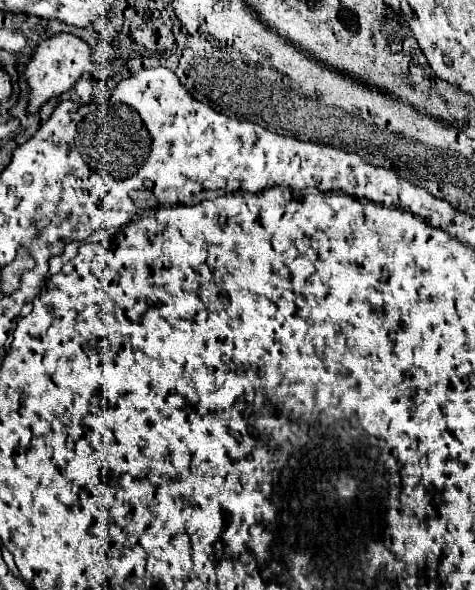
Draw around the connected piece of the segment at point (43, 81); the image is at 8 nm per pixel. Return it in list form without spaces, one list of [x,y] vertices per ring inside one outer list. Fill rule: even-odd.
[[[56,34],[38,42],[34,52],[30,54],[28,62],[24,64],[26,86],[30,90],[28,96],[28,112],[38,114],[42,104],[46,104],[52,96],[60,96],[62,92],[70,90],[84,74],[90,74],[96,68],[94,50],[74,34]]]

